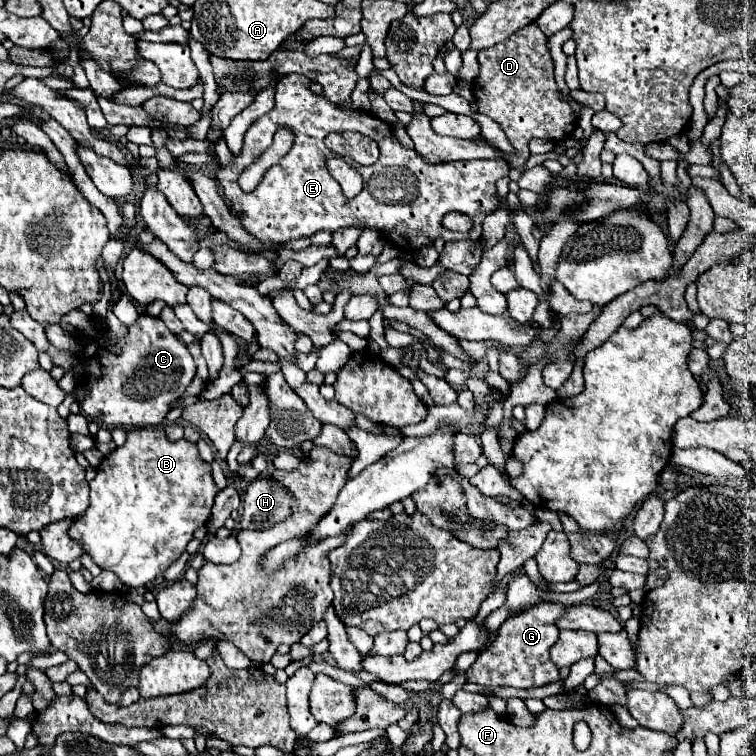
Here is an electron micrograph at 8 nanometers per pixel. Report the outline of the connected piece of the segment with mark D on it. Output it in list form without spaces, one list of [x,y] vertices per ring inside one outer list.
[[[529,23],[509,39],[479,53],[481,71],[473,81],[477,113],[485,113],[499,123],[509,143],[515,148],[513,155],[503,153],[504,159],[511,167],[522,172],[530,156],[527,143],[533,137],[561,141],[575,129],[575,115],[571,107],[561,99],[557,83],[553,79],[553,59],[547,41],[547,35],[543,35],[535,23]]]

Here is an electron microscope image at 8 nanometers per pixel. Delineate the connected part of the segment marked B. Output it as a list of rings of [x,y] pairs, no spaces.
[[[149,427],[149,429],[127,429],[127,441],[125,445],[117,447],[115,451],[111,451],[103,461],[101,465],[97,467],[97,475],[95,479],[89,483],[91,485],[91,505],[85,513],[81,513],[81,517],[77,517],[69,529],[69,537],[75,539],[77,543],[81,543],[83,547],[83,553],[91,555],[91,559],[101,567],[101,569],[107,569],[107,571],[113,571],[127,587],[143,587],[147,581],[153,581],[155,577],[159,577],[187,547],[187,543],[193,539],[193,531],[197,527],[203,527],[205,521],[209,519],[211,515],[211,507],[213,507],[213,499],[217,495],[217,485],[213,483],[213,477],[211,477],[211,467],[207,463],[203,463],[199,459],[199,453],[197,453],[197,445],[181,439],[181,441],[175,441],[171,443],[167,437],[165,437],[165,431],[163,427]]]

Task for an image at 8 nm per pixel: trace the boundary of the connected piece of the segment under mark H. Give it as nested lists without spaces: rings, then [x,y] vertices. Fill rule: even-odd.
[[[259,477],[243,495],[239,529],[267,529],[289,515],[291,495],[271,477]]]

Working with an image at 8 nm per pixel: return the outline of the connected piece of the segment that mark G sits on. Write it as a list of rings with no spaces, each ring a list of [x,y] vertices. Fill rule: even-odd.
[[[543,603],[539,607],[531,607],[525,613],[517,613],[509,617],[497,635],[497,641],[489,645],[489,649],[481,651],[477,661],[465,671],[469,683],[477,683],[489,689],[495,687],[515,687],[515,689],[533,689],[545,687],[549,683],[559,681],[559,669],[549,657],[549,649],[557,641],[559,629],[555,621],[563,615],[565,605]]]

